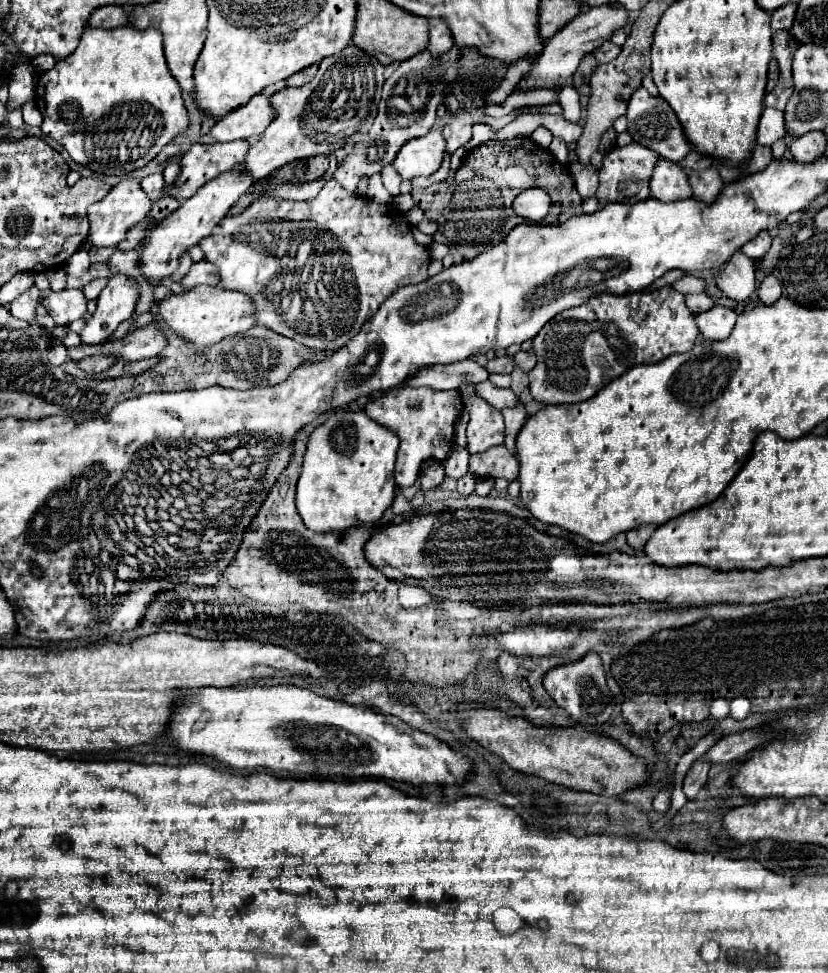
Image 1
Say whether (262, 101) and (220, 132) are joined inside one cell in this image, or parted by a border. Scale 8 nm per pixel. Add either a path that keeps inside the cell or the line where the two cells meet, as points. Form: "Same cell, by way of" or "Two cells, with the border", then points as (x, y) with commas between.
Same cell, by way of (241, 131), (226, 135)

